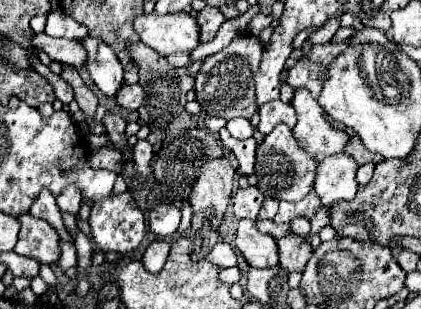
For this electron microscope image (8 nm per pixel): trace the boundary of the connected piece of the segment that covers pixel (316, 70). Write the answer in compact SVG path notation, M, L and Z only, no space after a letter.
M304 58L294 66L290 68L290 74L288 74L288 84L298 90L298 88L306 88L314 98L320 96L320 90L322 90L322 82L326 78L326 70L314 62L306 62Z

